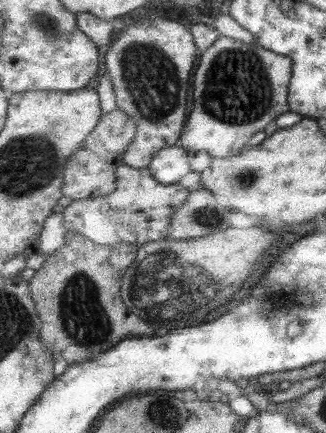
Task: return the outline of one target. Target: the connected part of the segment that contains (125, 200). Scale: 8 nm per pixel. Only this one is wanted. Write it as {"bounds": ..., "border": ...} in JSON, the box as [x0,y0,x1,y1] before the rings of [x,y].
{"bounds":[54,165,188,246],"border":[[[129,165],[117,168],[117,190],[91,200],[75,200],[67,207],[57,204],[54,214],[62,213],[68,231],[84,236],[97,245],[129,243],[137,246],[168,239],[172,216],[188,201],[187,188],[181,184],[159,182],[150,167],[136,169]]]}

